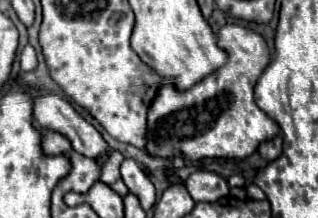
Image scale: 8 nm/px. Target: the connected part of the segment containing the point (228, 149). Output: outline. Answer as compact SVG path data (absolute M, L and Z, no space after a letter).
M226 24L218 32L218 44L228 52L228 62L206 76L202 82L198 82L194 88L186 92L178 92L174 86L162 86L156 94L156 98L150 104L148 110L148 144L146 150L160 158L172 158L181 156L189 160L201 160L203 158L248 158L254 154L260 146L260 142L266 142L268 138L276 138L280 134L280 128L274 120L264 118L264 112L258 110L254 102L254 86L262 74L262 70L270 62L270 50L266 40L240 24Z

